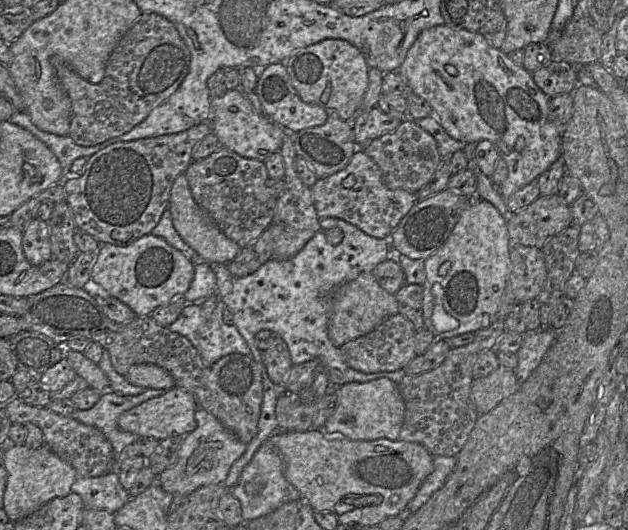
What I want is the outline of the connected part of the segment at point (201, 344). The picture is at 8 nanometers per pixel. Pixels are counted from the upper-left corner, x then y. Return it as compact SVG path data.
M220 299L209 320L201 315L201 306L188 304L179 317L168 327L172 332L176 332L188 338L193 346L198 350L202 360L206 365L211 365L223 356L239 353L252 356L251 349L240 334L235 325L228 325L223 321L223 312L227 306Z

